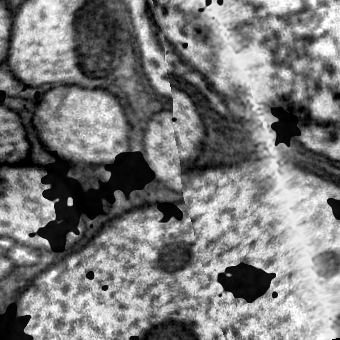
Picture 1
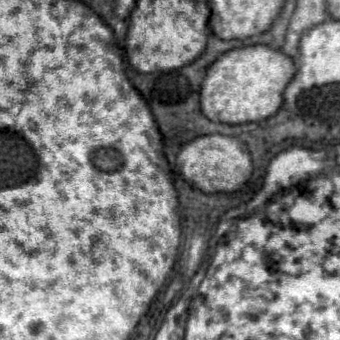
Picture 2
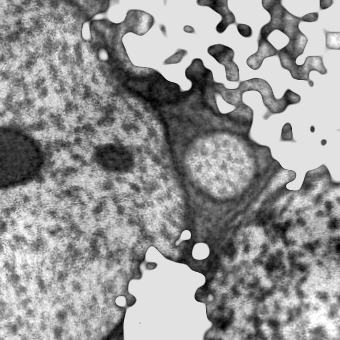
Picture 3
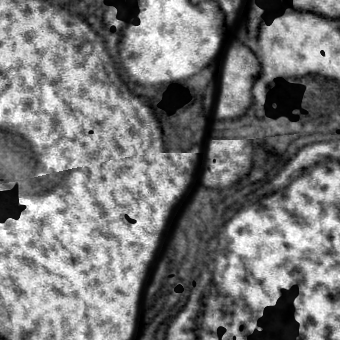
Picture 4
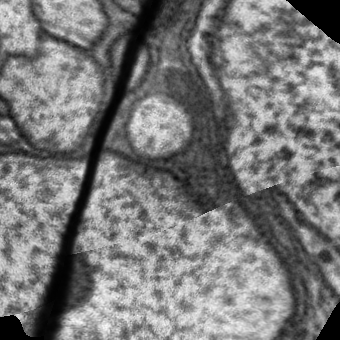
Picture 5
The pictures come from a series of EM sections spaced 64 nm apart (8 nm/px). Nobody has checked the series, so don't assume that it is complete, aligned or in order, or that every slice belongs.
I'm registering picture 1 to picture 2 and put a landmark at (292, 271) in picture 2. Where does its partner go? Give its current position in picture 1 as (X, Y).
(250, 13)

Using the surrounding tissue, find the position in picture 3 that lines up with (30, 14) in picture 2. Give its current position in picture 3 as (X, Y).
(34, 11)

